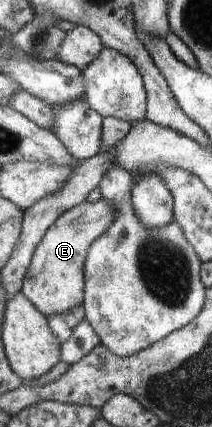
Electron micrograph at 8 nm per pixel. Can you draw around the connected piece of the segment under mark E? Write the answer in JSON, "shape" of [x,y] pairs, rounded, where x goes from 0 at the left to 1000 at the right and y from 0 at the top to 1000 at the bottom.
{"shape":[[[472,466],[453,475],[396,473],[340,487],[269,513],[269,520],[222,541],[212,557],[175,578],[170,593],[104,670],[118,693],[217,742],[259,740],[278,733],[335,731],[363,714],[392,714],[396,700],[396,618],[434,571],[514,539],[524,522],[542,515],[547,489],[500,468]]]}

